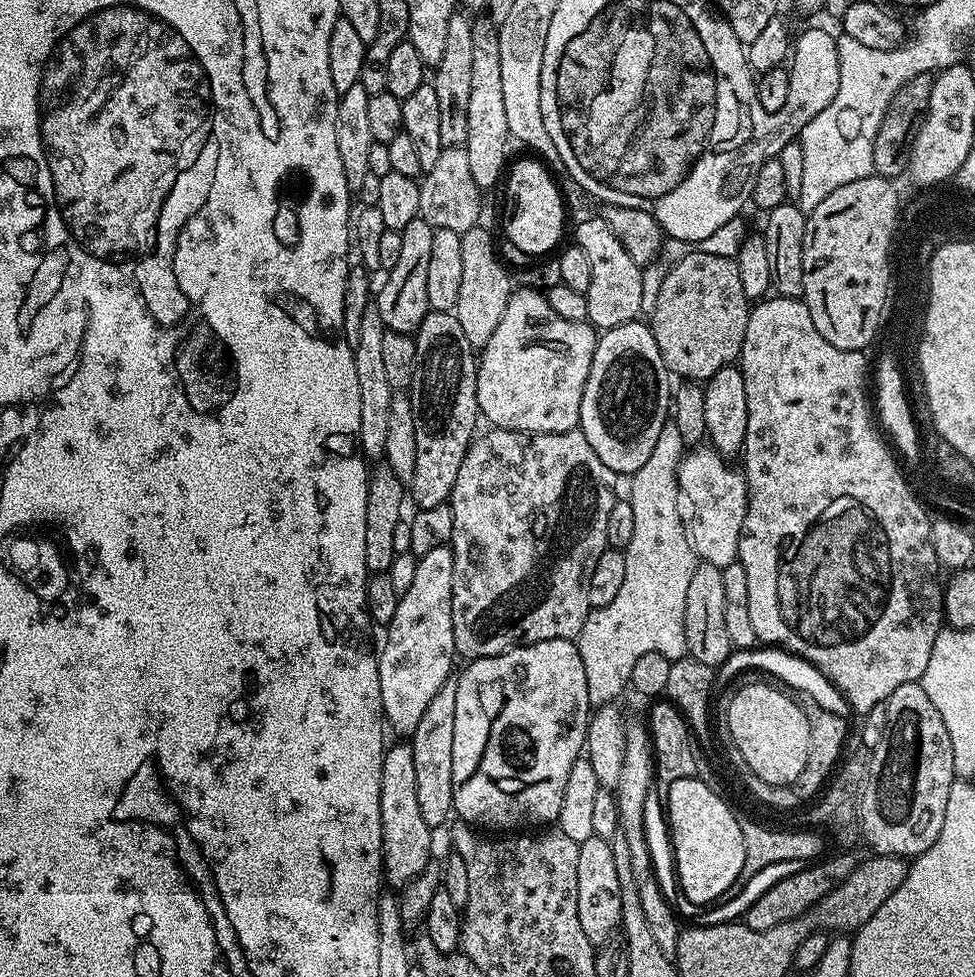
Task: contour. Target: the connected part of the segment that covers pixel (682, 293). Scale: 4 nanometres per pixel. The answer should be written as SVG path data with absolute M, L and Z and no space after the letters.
M685 251L664 274L662 290L654 302L650 315L650 327L654 342L662 354L662 362L673 377L706 382L718 370L735 365L740 358L742 338L746 338L746 322L750 311L750 299L742 290L741 275L731 255L719 256L716 252Z

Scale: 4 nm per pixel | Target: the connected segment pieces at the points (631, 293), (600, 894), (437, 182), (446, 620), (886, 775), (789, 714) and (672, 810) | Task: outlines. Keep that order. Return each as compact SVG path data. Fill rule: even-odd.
M596 214L584 220L576 228L575 247L581 248L590 261L590 286L586 293L587 323L597 330L629 324L641 315L642 265L626 254L618 234L610 230L603 215Z
M591 836L582 842L578 850L578 923L586 938L590 938L593 946L607 945L612 935L621 931L620 919L622 918L622 886L618 886L618 855L612 847L613 841L604 840L600 836Z
M444 148L438 154L438 162L429 172L423 173L420 186L420 217L432 228L465 232L477 227L480 220L480 196L482 190L474 182L474 174L470 174L470 158L466 150Z
M451 547L430 550L430 554L419 557L416 561L414 578L410 582L410 590L400 596L398 610L394 610L394 618L387 624L388 637L384 640L384 649L379 649L380 689L382 690L382 706L387 727L397 732L397 737L411 737L412 732L422 719L426 706L434 699L434 694L442 690L442 686L453 675L452 659L457 659L454 642L454 618L452 617L452 595L454 594L454 554Z
M918 682L898 686L894 694L886 702L888 706L888 725L886 734L882 734L882 740L879 743L879 749L876 754L875 764L872 765L872 780L868 787L868 797L862 801L862 810L860 812L860 834L863 843L868 843L872 847L871 851L877 856L898 856L901 858L919 858L931 848L936 846L938 834L944 832L944 819L946 818L946 802L952 798L952 785L957 783L958 777L954 770L954 750L950 742L950 734L946 730L946 722L942 722L942 714L934 710L934 702L930 702L930 697L926 695L926 690Z
M748 684L733 694L726 713L730 738L746 760L746 766L764 783L792 786L798 774L802 774L802 766L806 766L806 754L810 750L810 722L791 695L781 691L772 684Z
M687 776L666 788L666 817L678 888L690 902L701 906L711 905L730 892L745 861L746 846L737 813L732 813L720 795L696 776Z

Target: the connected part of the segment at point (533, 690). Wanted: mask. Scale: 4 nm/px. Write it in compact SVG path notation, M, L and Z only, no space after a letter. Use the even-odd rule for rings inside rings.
M543 640L542 642L534 642L527 646L512 648L509 652L503 652L497 656L483 656L477 660L468 660L465 668L461 670L460 676L455 677L456 689L458 690L458 699L456 709L454 709L454 802L452 803L452 811L463 823L473 826L479 826L484 830L492 830L488 828L508 828L504 830L536 830L541 826L548 826L551 822L559 821L560 811L562 810L562 794L566 791L566 778L570 778L570 768L574 766L576 760L581 759L582 753L586 748L588 739L588 718L590 715L590 705L588 703L588 691L586 690L586 670L582 666L582 654L577 650L575 643L570 640Z

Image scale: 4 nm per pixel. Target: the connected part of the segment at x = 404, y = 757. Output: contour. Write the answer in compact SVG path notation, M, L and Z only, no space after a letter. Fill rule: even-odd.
M396 742L384 753L382 786L380 787L380 813L382 814L382 872L396 890L409 884L433 859L433 829L426 826L422 810L418 807L418 785L414 771L414 750L411 743Z

